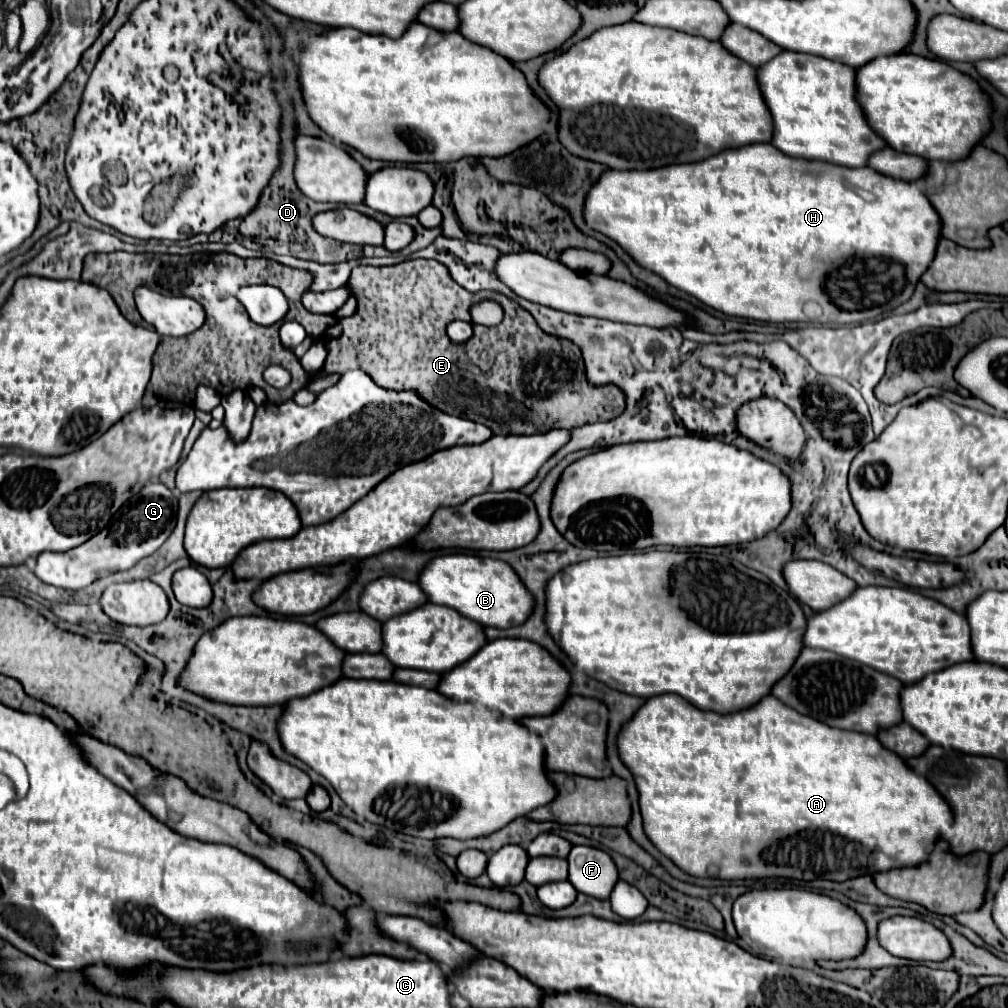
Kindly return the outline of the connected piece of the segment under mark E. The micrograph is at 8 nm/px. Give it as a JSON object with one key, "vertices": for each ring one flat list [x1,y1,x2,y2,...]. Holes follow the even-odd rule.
{"vertices":[[406,260,396,266,356,266,350,276,350,288,358,298,358,310,350,318,340,318,336,326,324,332,328,356,326,372,342,374,350,368,362,368,378,386,408,390,414,388,432,406,468,418,492,428,494,434,536,434,536,430,578,428,592,422,604,422,620,416,626,408,624,392,612,384,590,384,586,380,582,352,568,338,544,334,532,314,520,308,510,298,496,292,468,292,458,286,448,268,436,260],[494,300,504,310,504,320,498,326,474,324,474,336,468,342,452,344,446,336,446,324,456,318,470,318,472,304],[568,358,572,358,572,374,568,374],[536,374,540,374,540,390,536,390],[536,398,540,398,540,418,536,418]]}

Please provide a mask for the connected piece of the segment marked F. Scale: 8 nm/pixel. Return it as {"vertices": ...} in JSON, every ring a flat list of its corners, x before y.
{"vertices":[[574,846,566,860,568,880,578,892,600,900,610,896,612,886,618,880,618,870,604,850,592,846]]}

